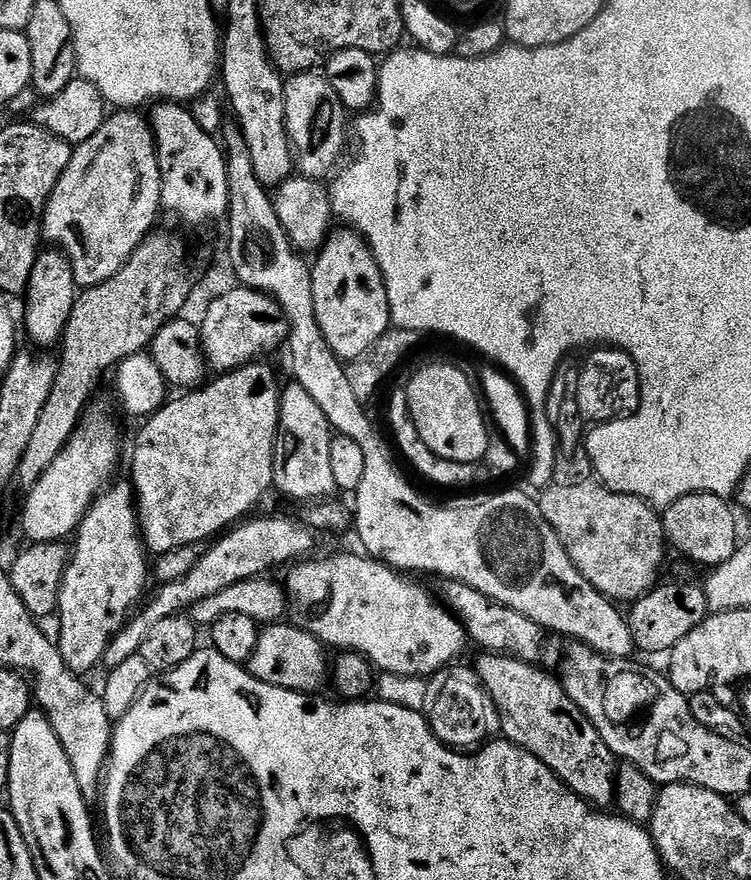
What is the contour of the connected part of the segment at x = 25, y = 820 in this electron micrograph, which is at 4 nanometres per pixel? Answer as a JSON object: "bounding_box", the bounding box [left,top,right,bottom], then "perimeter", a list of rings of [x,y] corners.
{"bounding_box":[6,710,98,854],"perimeter":[[[39,710],[29,711],[22,722],[11,729],[10,739],[12,749],[6,804],[18,822],[18,830],[22,830],[30,854],[76,854],[76,844],[97,844],[98,832],[94,827],[93,813],[92,816],[88,813],[89,801],[84,799],[82,790],[78,790],[78,778],[74,778],[70,758],[66,758],[66,750],[62,750],[62,742],[58,742],[58,734],[54,734],[54,726],[50,726],[47,716]]]}

